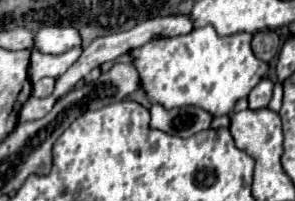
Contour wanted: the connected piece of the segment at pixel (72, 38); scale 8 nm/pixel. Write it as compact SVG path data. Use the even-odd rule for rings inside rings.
M41 27L33 39L33 49L51 55L65 53L77 45L81 45L81 37L73 27Z

